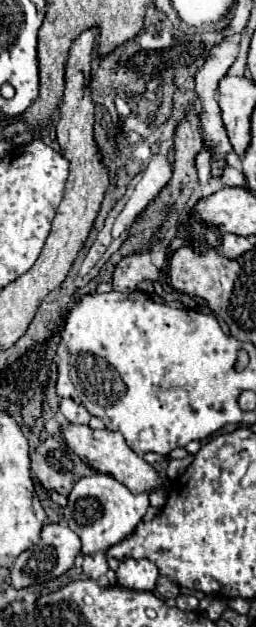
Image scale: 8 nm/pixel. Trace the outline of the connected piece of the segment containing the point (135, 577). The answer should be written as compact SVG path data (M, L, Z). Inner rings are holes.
M127 558L117 568L117 582L129 590L153 590L159 578L159 570L149 560Z

